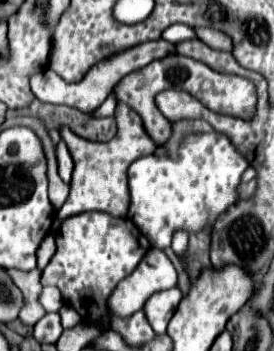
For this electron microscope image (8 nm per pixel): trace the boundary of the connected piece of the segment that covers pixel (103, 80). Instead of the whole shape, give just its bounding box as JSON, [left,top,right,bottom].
[30,41,176,113]

